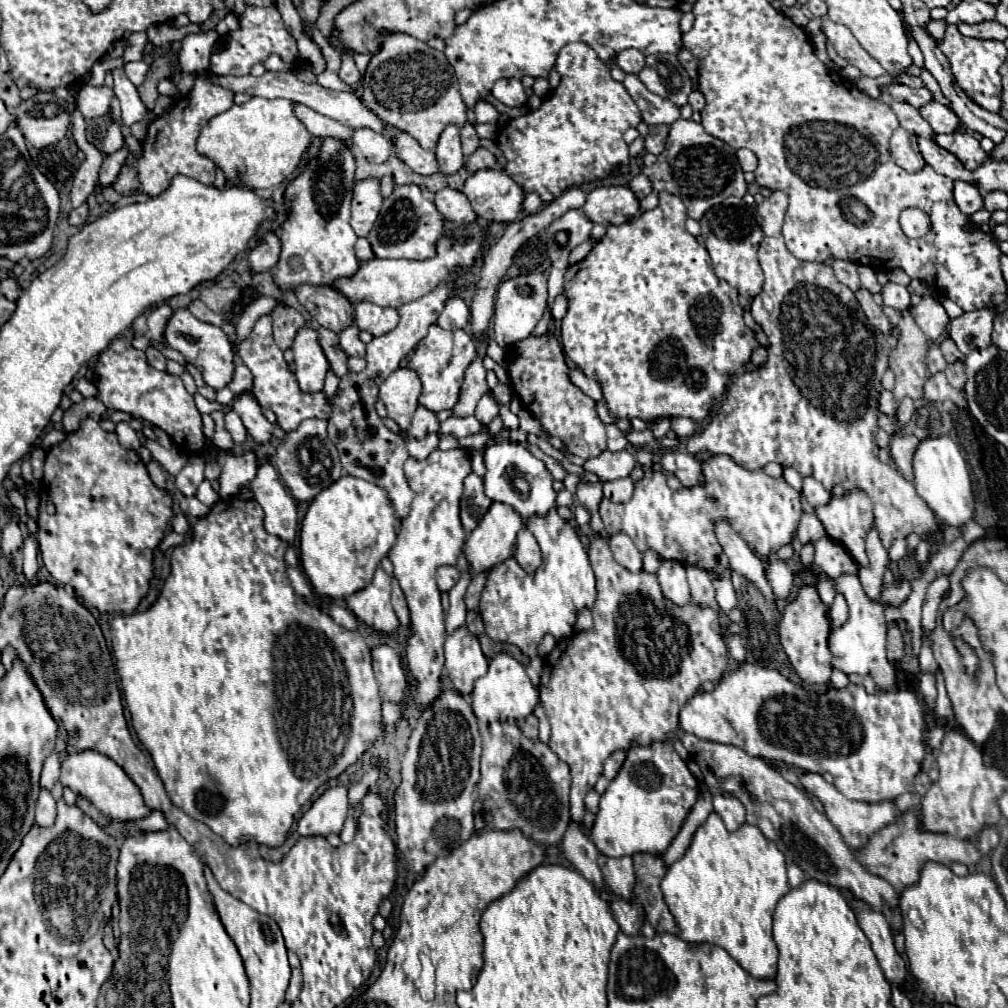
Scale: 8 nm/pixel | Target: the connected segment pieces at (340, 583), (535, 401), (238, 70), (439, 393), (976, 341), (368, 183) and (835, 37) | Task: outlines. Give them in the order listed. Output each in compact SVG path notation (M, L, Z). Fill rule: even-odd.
M346 475L324 489L324 493L318 493L300 529L300 565L314 591L322 597L344 599L364 589L372 581L380 561L396 543L396 525L398 519L394 517L386 491L370 481ZM366 547L370 547L370 557L362 567L356 555Z
M546 331L540 337L526 337L520 345L512 345L506 361L512 393L520 399L522 407L542 423L548 435L558 437L570 453L582 459L596 457L606 449L606 425L596 413L596 401L570 381L570 367L566 365L556 333Z
M276 5L272 7L246 7L246 11L238 17L240 27L236 31L230 31L228 35L224 35L218 43L218 51L212 53L210 57L210 71L218 73L218 75L248 75L252 65L256 63L264 63L272 53L280 55L282 61L290 63L292 67L300 67L300 53L296 47L296 39L288 33L288 29L284 27L282 15L276 9Z
M430 325L428 335L416 345L416 351L410 357L408 369L416 371L422 381L422 395L420 405L432 413L452 409L458 401L458 391L464 381L464 371L476 359L476 345L466 331L446 331L440 325Z
M996 307L976 309L962 313L960 317L950 321L950 337L956 341L958 349L968 355L974 349L988 347L992 343L992 321L996 317Z
M362 179L354 185L352 199L352 229L358 237L366 237L372 229L382 207L380 181L378 179Z
M824 19L822 29L828 37L828 41L834 45L836 53L846 59L848 63L852 63L854 67L858 67L862 71L862 75L866 77L880 77L886 73L886 69L868 55L868 51L856 41L856 37L852 35L852 31L840 23L834 23L830 19Z

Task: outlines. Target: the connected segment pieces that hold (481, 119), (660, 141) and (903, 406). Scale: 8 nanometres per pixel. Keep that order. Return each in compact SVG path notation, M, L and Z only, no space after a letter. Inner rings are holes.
M478 101L474 113L476 113L476 123L498 123L500 117L496 107L488 101Z
M650 126L648 137L646 137L646 151L660 155L665 149L666 137L668 137L670 126Z
M904 397L898 407L898 423L906 425L912 419L912 413L914 413L914 401L910 397Z

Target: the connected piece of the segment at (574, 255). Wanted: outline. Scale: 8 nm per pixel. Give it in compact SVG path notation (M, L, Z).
M588 239L588 241L580 243L578 247L574 247L572 253L570 253L570 263L578 263L578 261L582 261L582 259L590 253L590 249L592 249L594 245L596 245L596 241L594 241L594 239Z

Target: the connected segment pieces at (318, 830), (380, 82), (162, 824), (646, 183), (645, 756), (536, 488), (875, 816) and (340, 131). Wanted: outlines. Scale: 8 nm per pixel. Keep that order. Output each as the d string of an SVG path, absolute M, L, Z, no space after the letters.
M336 785L326 789L312 807L300 817L298 833L310 837L326 837L330 833L340 833L348 813L348 789Z
M406 33L388 35L378 53L372 55L364 73L364 101L390 125L410 133L424 149L436 149L438 137L446 125L462 127L466 123L466 105L458 91L454 67L442 51L428 47Z
M152 811L148 817L142 817L142 819L136 819L136 825L142 829L142 831L162 831L166 829L166 819L160 811Z
M636 175L632 181L630 181L630 185L628 185L630 189L632 189L632 193L638 197L638 199L642 199L642 197L646 197L650 191L652 191L652 183L650 183L650 179L646 177L646 175Z
M672 739L654 741L646 747L632 747L626 751L626 761L600 797L600 811L596 815L590 839L602 855L622 857L634 853L664 853L686 815L700 795L700 785L688 771L686 763L674 751Z
M506 443L506 445L484 447L484 465L486 465L486 475L482 477L484 493L492 501L502 501L502 503L512 505L524 519L528 519L534 513L546 515L548 509L554 507L556 491L552 489L550 471L540 459L536 459L522 445Z
M802 773L800 775L800 783L804 787L806 793L814 795L816 799L822 801L824 805L824 815L830 819L830 823L836 827L836 831L842 835L844 843L850 845L852 849L860 849L866 845L866 841L878 831L882 829L886 823L892 823L900 817L900 813L896 811L892 801L882 801L882 803L864 803L864 801L850 801L848 797L844 797L834 785L826 783L822 775L818 773Z
M294 103L294 113L312 135L316 135L316 137L336 137L336 139L344 141L348 147L352 147L352 139L350 139L352 129L348 129L346 125L342 125L342 123L330 119L330 117L324 117L324 115L316 113L314 109L308 109L306 105L300 105L300 103Z

